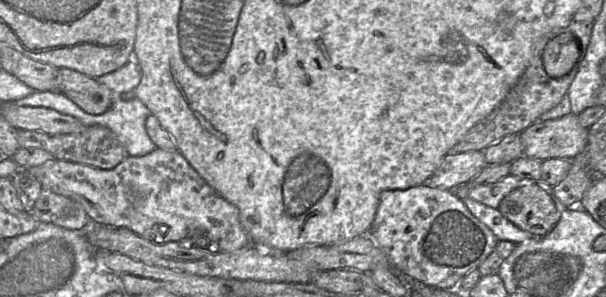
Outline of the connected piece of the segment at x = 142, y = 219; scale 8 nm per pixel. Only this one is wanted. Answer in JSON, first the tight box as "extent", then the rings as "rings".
{"extent":[27,147,252,252],"rings":[[[156,147],[143,156],[128,155],[112,169],[53,159],[27,170],[40,181],[42,187],[80,203],[91,221],[127,227],[156,244],[187,240],[193,241],[195,246],[222,252],[238,251],[252,245],[241,224],[238,208],[219,195],[178,150],[166,151]]]}

